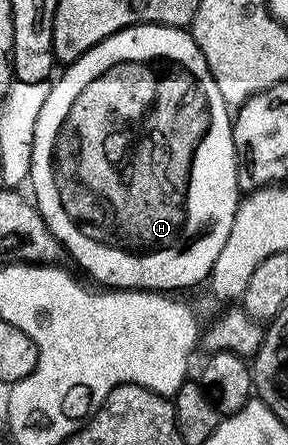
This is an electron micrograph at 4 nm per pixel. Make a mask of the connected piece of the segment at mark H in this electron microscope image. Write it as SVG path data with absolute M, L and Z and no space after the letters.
M132 25L129 29L122 29L120 33L115 33L111 37L106 37L101 43L97 43L85 55L81 55L81 59L77 59L72 65L66 66L62 70L63 74L59 78L56 76L53 81L53 87L49 93L49 97L45 101L45 105L41 109L41 113L37 116L36 131L33 135L33 151L32 163L29 178L29 186L35 192L33 196L33 204L39 210L40 215L45 219L45 223L51 229L51 233L63 246L64 250L88 273L91 277L96 277L100 281L98 284L103 287L110 287L112 290L117 289L133 289L136 291L175 291L171 289L187 289L190 285L195 285L198 281L206 282L211 276L211 268L213 263L217 263L217 255L221 255L221 247L225 247L225 239L229 239L231 228L233 227L233 219L239 210L241 200L241 190L237 183L237 175L241 171L241 162L235 156L235 148L233 147L233 135L231 134L232 114L229 107L225 103L225 99L221 99L221 91L217 91L217 83L213 79L213 75L207 70L205 59L201 55L201 51L197 47L194 37L191 36L187 29L173 29L170 25Z

